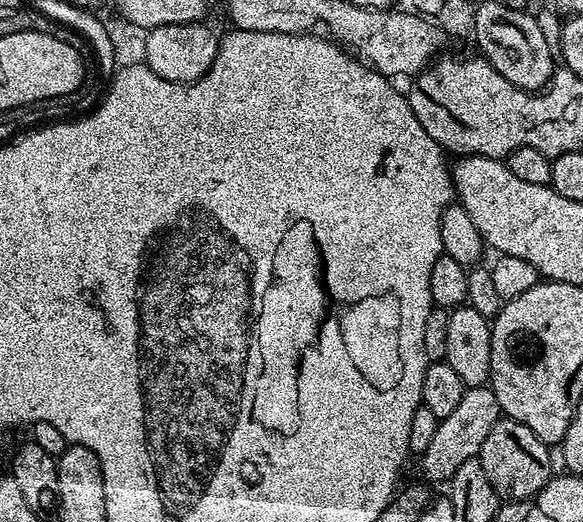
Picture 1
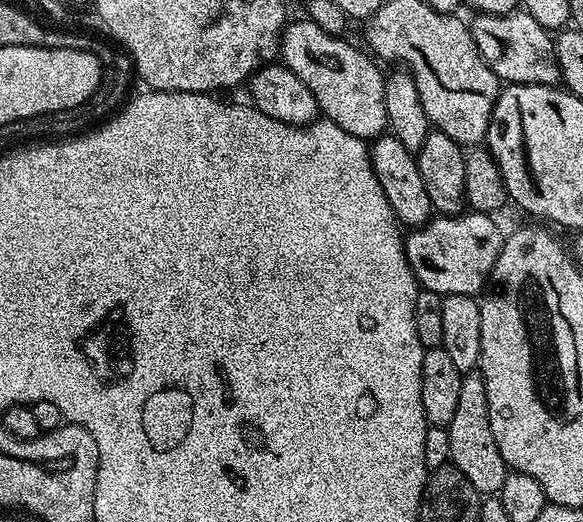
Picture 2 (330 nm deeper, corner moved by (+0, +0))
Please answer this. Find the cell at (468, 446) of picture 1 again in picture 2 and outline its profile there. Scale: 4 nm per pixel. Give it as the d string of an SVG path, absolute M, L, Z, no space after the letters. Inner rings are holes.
M479 371L463 373L458 407L447 429L450 434L451 467L462 470L462 474L470 478L470 486L474 486L474 490L481 494L499 493L510 469L502 454L498 454L498 442L494 442L494 434L490 431L490 406L486 398L484 378Z

